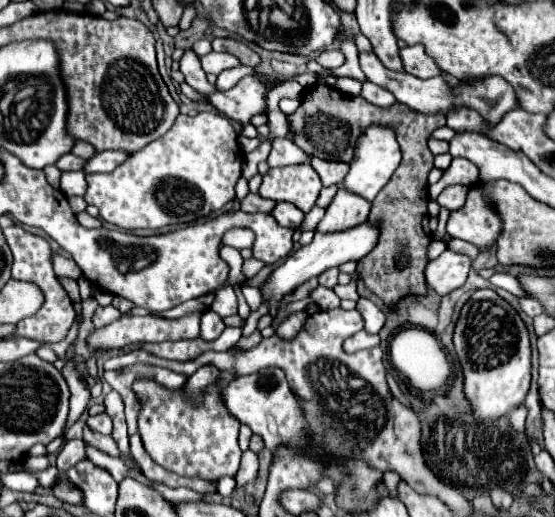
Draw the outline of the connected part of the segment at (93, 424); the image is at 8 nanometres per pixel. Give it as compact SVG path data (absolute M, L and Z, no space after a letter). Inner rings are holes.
M105 413L95 415L95 417L89 417L87 419L87 425L89 425L89 429L93 429L93 431L97 431L101 435L109 435L111 433L111 419Z

